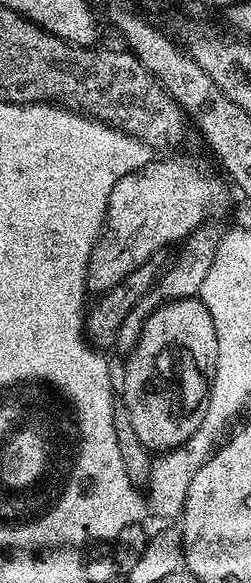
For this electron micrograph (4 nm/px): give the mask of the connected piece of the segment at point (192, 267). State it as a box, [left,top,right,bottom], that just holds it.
[116,226,218,354]

